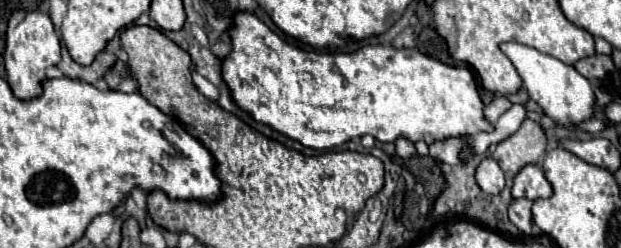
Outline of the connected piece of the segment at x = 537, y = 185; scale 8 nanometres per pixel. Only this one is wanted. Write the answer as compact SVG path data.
M526 165L514 179L512 185L512 195L516 199L526 197L530 201L540 199L540 197L550 197L552 195L552 185L544 177L544 171L536 165Z

